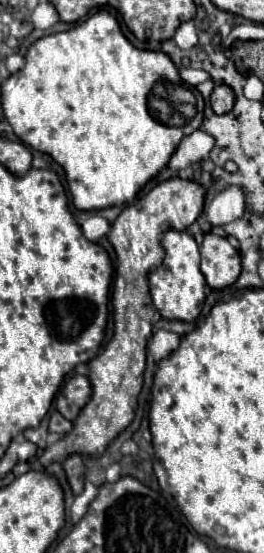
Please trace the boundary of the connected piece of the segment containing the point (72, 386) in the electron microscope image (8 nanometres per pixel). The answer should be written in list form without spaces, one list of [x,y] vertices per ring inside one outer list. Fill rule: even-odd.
[[[73,375],[63,383],[61,391],[57,393],[55,407],[63,417],[73,421],[77,413],[83,409],[83,405],[89,401],[89,397],[91,397],[89,379],[83,375]]]

